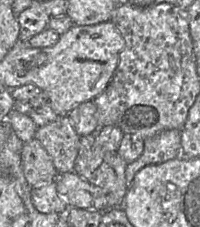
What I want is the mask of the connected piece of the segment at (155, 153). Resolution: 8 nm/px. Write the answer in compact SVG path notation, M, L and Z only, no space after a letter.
M164 130L144 139L141 156L127 165L125 172L127 190L136 173L145 166L164 163L178 157L184 157L182 156L181 130Z

